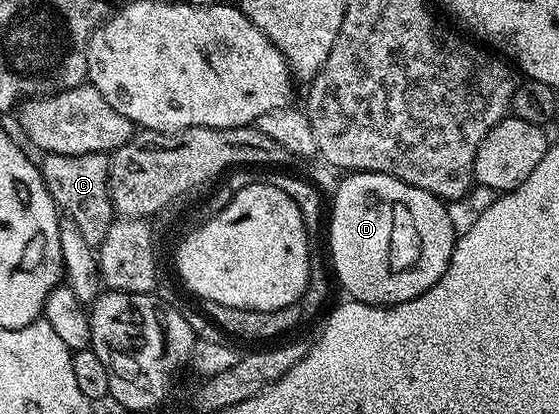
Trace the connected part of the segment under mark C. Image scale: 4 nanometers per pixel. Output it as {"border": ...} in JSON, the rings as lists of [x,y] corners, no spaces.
{"border":[[[106,152],[93,154],[47,154],[39,164],[45,186],[62,215],[77,222],[77,230],[92,246],[105,242],[109,226],[115,223],[117,213],[111,205],[111,156]]]}

